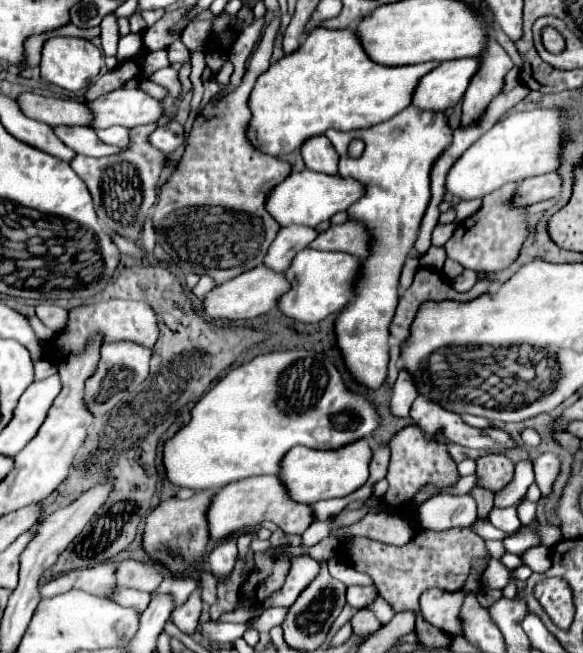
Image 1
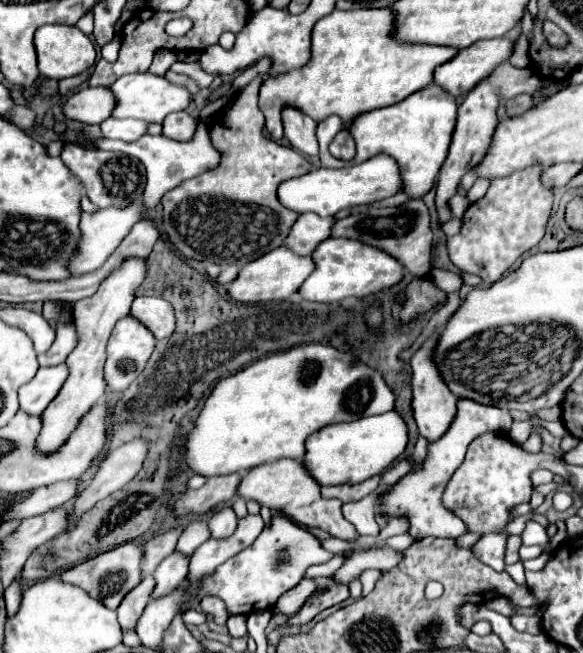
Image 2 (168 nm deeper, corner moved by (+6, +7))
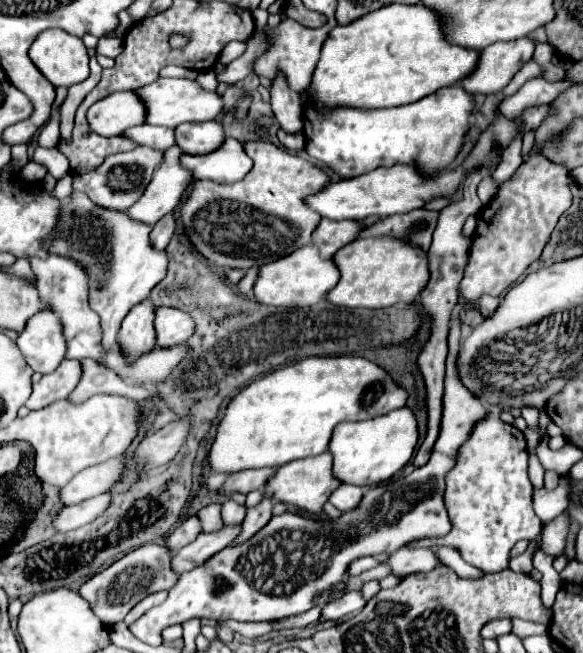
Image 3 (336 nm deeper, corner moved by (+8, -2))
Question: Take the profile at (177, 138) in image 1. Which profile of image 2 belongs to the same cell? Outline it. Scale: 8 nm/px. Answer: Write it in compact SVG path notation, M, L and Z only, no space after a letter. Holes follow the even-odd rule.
M178 111L168 115L168 119L164 119L164 135L176 141L188 141L194 137L196 127L198 127L198 119L192 117L186 111Z

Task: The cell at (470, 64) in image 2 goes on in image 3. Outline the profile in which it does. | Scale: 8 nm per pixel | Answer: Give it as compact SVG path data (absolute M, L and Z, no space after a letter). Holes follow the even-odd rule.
M518 38L518 40L512 40L512 42L496 42L496 44L488 46L488 48L484 48L480 52L478 64L472 70L472 74L468 74L466 78L462 78L458 84L468 94L496 94L496 92L500 92L510 82L510 78L522 68L522 64L532 58L534 44L536 42L530 40L530 38Z

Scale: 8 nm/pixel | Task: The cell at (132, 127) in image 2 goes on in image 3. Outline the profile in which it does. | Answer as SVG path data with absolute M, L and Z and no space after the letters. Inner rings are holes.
M140 124L124 130L120 134L122 138L138 144L138 146L150 146L154 150L164 152L166 148L174 146L174 130L164 128L164 126L150 126L150 124Z

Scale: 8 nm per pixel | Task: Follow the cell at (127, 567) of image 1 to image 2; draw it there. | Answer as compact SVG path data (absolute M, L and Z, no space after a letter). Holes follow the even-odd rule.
M184 527L170 529L170 531L166 531L166 533L158 535L158 537L152 537L144 545L144 561L142 561L144 575L154 573L156 565L176 549L176 543L178 543L178 537L182 535L182 531L184 531Z

